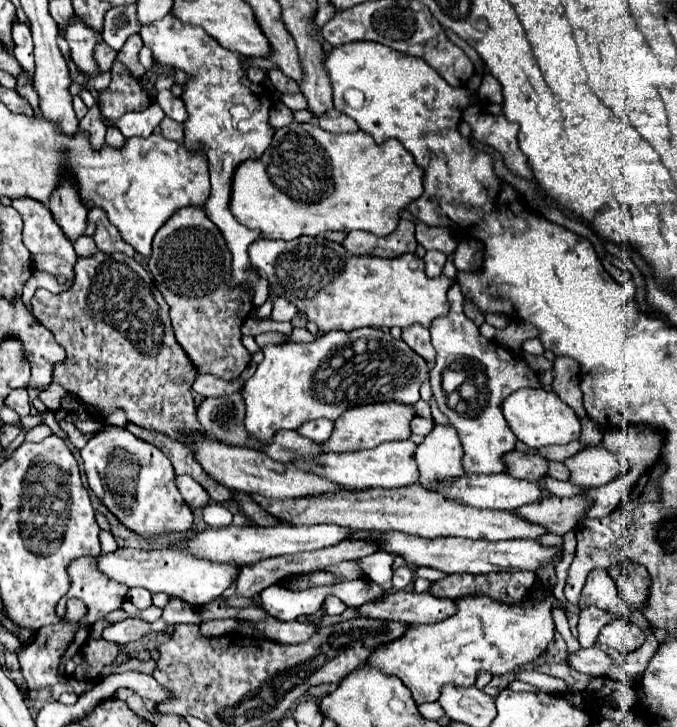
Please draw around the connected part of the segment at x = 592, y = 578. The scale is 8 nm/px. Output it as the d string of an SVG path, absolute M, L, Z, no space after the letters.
M591 570L579 600L579 608L583 606L597 606L601 610L609 610L613 614L621 614L621 616L629 616L629 606L619 598L619 590L615 586L615 582L609 578L609 574L605 570Z

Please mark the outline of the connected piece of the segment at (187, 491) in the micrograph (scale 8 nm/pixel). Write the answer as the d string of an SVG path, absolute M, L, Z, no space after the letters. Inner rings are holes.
M175 476L175 486L191 510L203 508L209 502L209 494L191 476Z

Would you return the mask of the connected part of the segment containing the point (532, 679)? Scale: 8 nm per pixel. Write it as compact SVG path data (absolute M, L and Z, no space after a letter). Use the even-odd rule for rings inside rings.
M523 670L523 672L515 674L515 678L539 688L541 692L549 692L549 694L563 694L567 688L567 684L561 678L555 678L555 676L537 672L537 670Z

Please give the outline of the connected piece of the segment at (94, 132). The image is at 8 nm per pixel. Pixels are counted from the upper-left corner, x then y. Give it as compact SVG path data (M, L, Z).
M95 104L95 106L91 106L91 108L89 108L87 116L79 122L79 128L91 134L91 142L95 144L95 148L103 146L107 126L105 126L105 118L103 118L103 114L101 114L99 104Z

